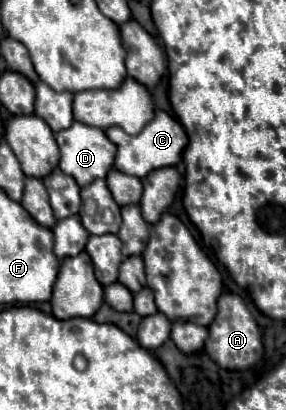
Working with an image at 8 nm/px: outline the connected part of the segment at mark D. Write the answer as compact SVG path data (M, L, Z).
M75 121L73 127L69 127L69 131L59 131L55 135L59 151L61 151L61 159L59 159L59 169L65 175L71 175L79 187L89 185L95 179L103 179L107 177L107 173L113 167L113 155L117 151L117 147L113 147L113 143L109 143L109 139L105 139L105 131L99 127L89 127L85 123Z

